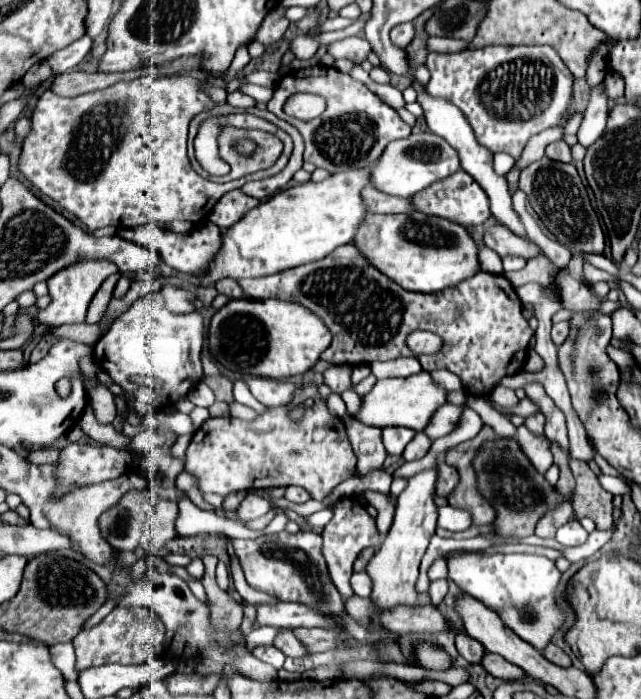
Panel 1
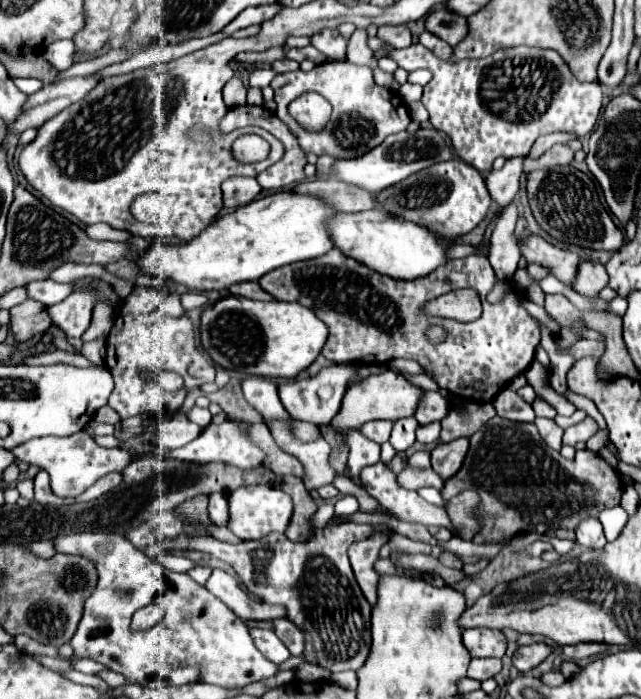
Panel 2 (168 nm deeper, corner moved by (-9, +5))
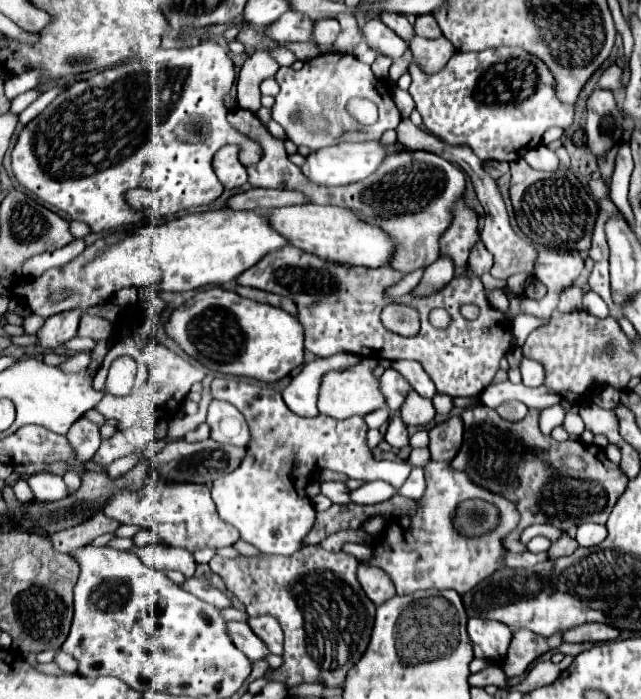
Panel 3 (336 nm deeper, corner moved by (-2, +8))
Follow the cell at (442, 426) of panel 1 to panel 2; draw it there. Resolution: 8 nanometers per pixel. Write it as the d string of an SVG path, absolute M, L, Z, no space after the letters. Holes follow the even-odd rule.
M425 391L425 401L421 401L421 407L417 407L415 419L421 425L441 421L449 411L449 401L437 393L437 391Z

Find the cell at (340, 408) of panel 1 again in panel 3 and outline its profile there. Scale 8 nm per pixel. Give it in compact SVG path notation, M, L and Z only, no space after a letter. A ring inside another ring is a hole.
M334 354L330 358L316 358L306 364L298 376L290 380L290 384L282 390L282 398L286 406L298 416L316 416L318 414L318 392L320 382L326 372L342 370L358 364L360 358L354 354Z

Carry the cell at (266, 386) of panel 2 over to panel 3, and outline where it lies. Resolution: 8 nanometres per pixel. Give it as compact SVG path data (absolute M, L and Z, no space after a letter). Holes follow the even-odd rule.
M217 376L212 380L212 396L234 404L244 414L252 432L252 442L242 464L232 474L214 482L212 500L216 502L218 516L260 552L294 554L294 550L302 548L302 538L310 532L316 518L314 506L304 492L308 474L330 468L356 480L384 480L398 490L412 470L408 462L372 458L366 446L368 426L364 418L334 420L324 414L314 418L296 416L282 402L278 390L248 377Z

